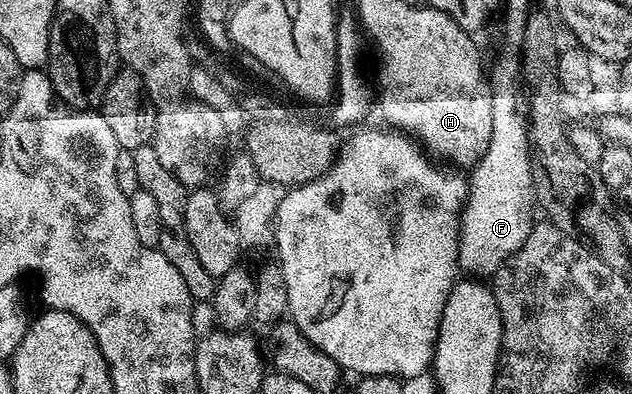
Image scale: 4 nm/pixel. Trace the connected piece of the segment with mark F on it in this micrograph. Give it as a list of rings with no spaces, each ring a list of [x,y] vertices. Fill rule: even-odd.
[[[499,70],[493,74],[491,99],[493,136],[485,156],[470,171],[467,202],[459,215],[459,264],[471,276],[494,275],[499,265],[525,244],[537,218],[531,151],[527,145],[527,99],[517,85],[516,71]]]

